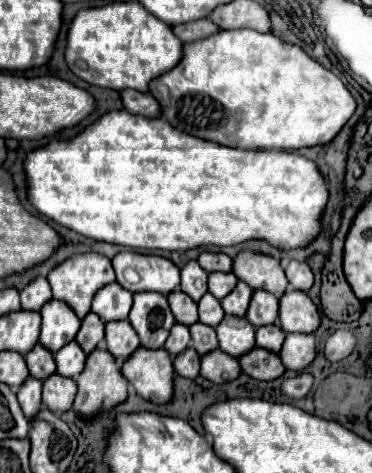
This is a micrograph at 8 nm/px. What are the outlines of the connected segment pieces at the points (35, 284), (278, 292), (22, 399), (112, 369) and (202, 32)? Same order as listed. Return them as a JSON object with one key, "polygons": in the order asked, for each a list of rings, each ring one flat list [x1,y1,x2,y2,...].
{"polygons":[[[35,278,23,292,21,292,21,308,29,312,41,312,41,308,53,300,51,286,47,278]],[[241,252,233,260,233,274,249,284,251,290,267,290,277,298,283,296,289,286,279,260,257,252]],[[27,378,27,384,23,384,23,388,19,388,19,392,17,392,21,410,29,422,33,422,35,416,41,412,41,404,43,404,41,402,41,386,43,386,41,380]],[[99,346,95,352,91,352,91,356,87,358,85,370,75,378,75,382,79,386,79,392,73,402,73,410,75,410,75,414,79,414,87,420,97,418,103,412,109,412,127,400,127,380,121,374,121,366,103,346]],[[195,20,191,24,179,24,179,26,173,26,173,32,185,42,197,42,197,40,203,40,207,36,213,36,219,32,219,28,215,24,211,24,211,20]]]}

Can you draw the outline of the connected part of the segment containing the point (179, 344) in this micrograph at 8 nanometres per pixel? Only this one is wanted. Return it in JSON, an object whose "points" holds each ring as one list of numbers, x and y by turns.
{"points":[[175,324,175,328,171,330,171,336,167,338,165,350,171,354,171,358,179,356,181,352,185,352,191,346,191,334,189,328,183,328,181,324]]}

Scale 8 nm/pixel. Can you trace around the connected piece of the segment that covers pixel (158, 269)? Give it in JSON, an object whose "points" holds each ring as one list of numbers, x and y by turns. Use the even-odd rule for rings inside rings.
{"points":[[121,252,113,258,113,268,117,274,117,282,129,290,131,294,137,292,159,292,169,296,179,288,179,268,163,258,153,254,139,254,139,252],[127,268,139,272,141,280,137,284,129,284,123,276]]}

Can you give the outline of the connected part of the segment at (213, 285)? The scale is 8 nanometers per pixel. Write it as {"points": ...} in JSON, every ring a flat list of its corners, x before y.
{"points":[[209,274,209,292,217,298,223,300,235,286,237,286,237,278,233,274]]}

